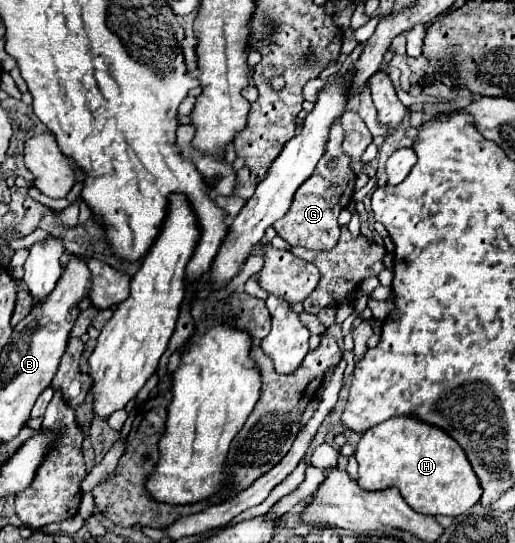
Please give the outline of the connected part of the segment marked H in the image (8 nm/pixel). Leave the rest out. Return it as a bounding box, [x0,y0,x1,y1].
[355,417,479,517]

